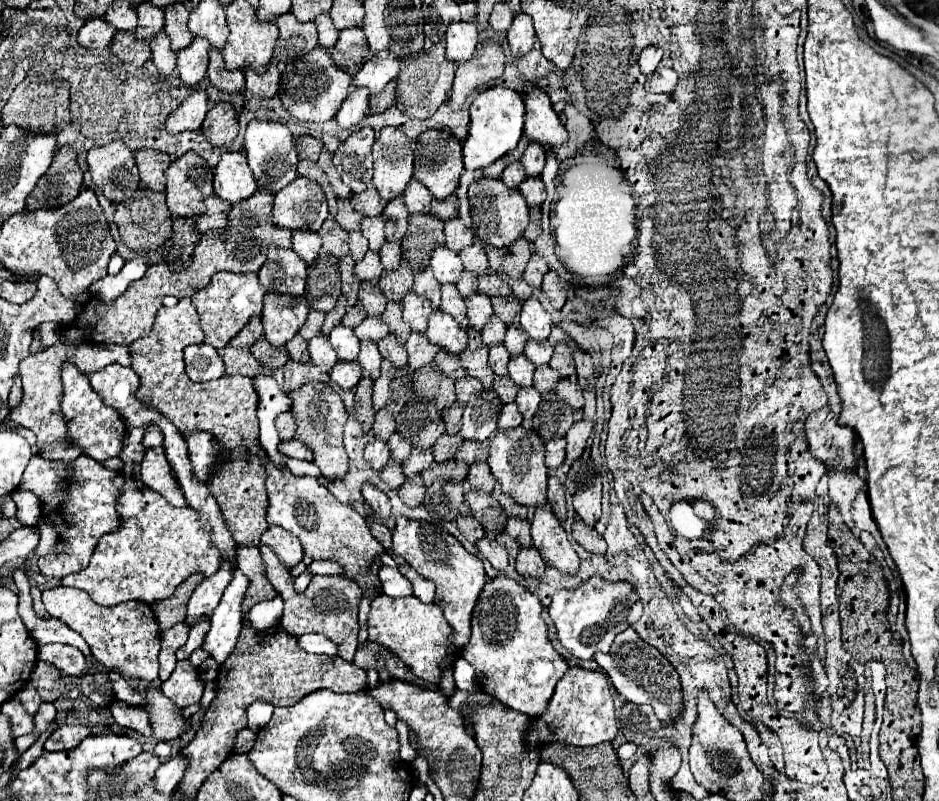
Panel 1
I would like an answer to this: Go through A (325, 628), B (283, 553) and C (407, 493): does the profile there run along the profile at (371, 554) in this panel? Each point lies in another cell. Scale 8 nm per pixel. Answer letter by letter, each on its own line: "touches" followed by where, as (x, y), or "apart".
A: touches (354, 581)
B: touches (292, 535)
C: apart

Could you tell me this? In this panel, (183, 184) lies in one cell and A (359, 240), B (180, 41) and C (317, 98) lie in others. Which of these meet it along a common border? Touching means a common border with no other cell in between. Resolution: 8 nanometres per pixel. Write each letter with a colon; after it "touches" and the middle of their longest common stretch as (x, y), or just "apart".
A: apart
B: apart
C: apart

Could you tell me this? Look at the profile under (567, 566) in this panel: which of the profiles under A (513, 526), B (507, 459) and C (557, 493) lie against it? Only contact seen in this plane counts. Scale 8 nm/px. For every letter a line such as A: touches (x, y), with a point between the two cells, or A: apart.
A: touches (530, 532)
B: touches (539, 507)
C: touches (554, 513)

